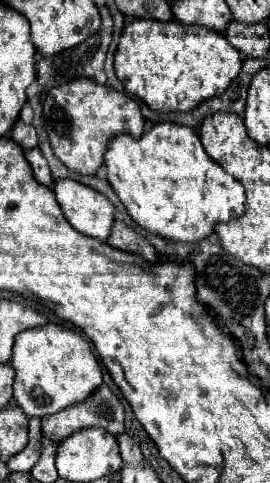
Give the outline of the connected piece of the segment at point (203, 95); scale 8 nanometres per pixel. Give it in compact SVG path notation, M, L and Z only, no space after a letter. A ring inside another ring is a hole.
M132 20L126 24L114 54L116 76L126 92L138 96L156 112L188 112L200 102L224 94L238 78L242 62L242 54L230 48L230 42L222 34L194 26L186 28L176 20Z

